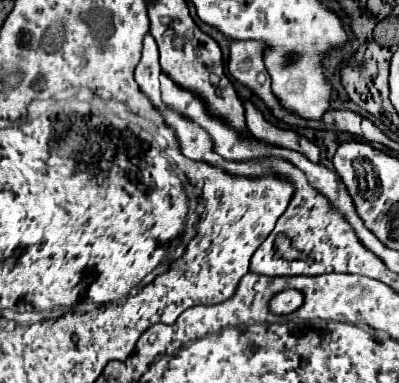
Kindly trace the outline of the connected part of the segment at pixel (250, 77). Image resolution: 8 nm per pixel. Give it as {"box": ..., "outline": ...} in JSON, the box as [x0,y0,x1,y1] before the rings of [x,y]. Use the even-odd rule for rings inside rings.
{"box":[228,42,310,128],"outline":[[[232,42],[230,44],[230,56],[228,56],[228,72],[234,76],[236,82],[248,86],[272,112],[272,116],[280,122],[284,122],[290,128],[310,128],[310,122],[300,120],[294,114],[286,114],[278,106],[278,100],[270,92],[270,76],[266,74],[264,62],[262,62],[262,46],[260,42]]]}

